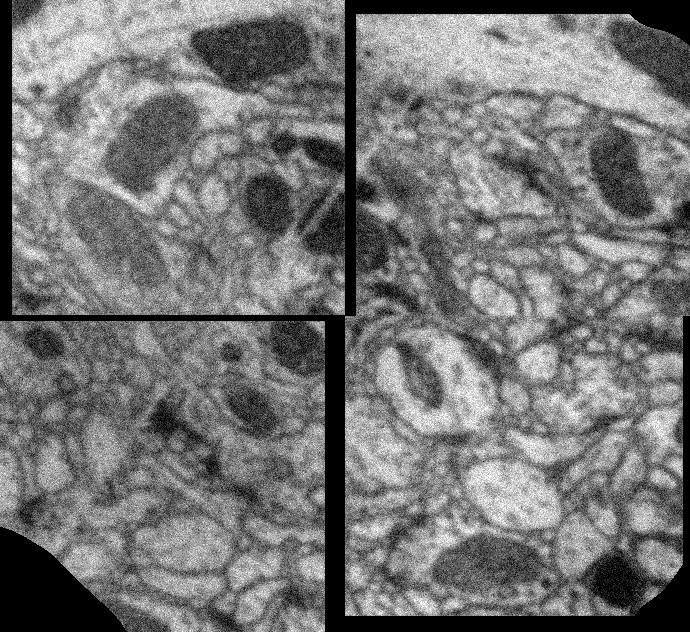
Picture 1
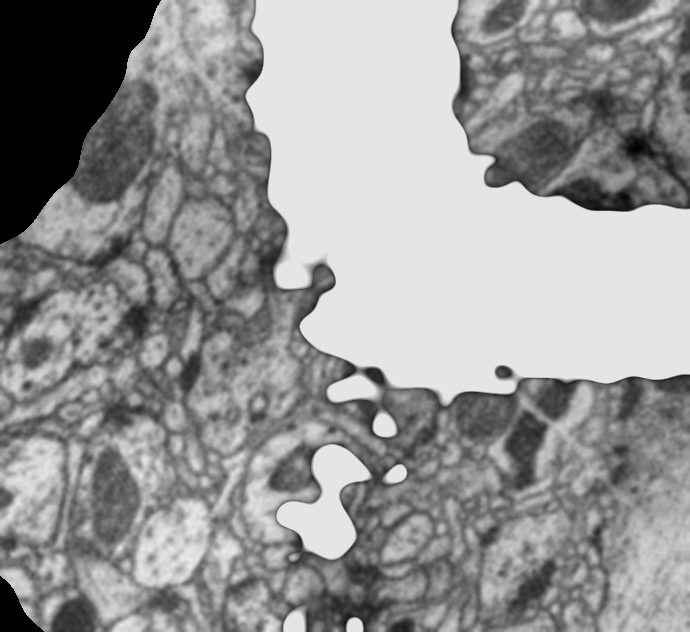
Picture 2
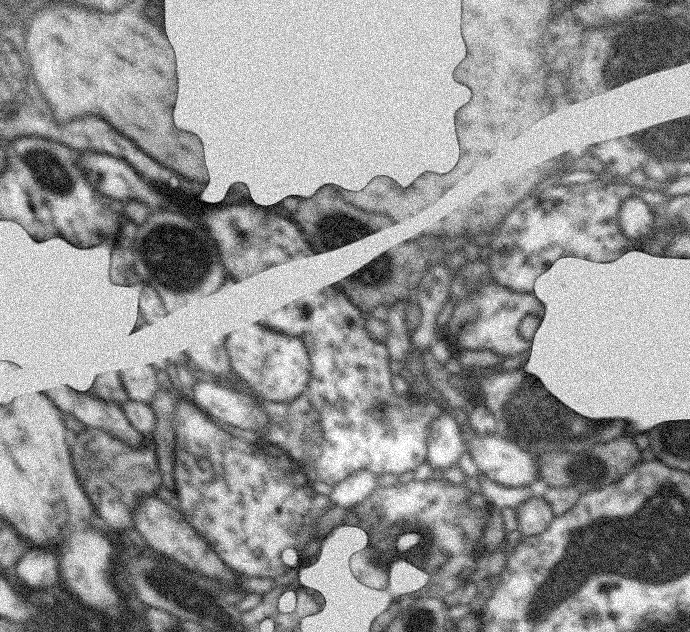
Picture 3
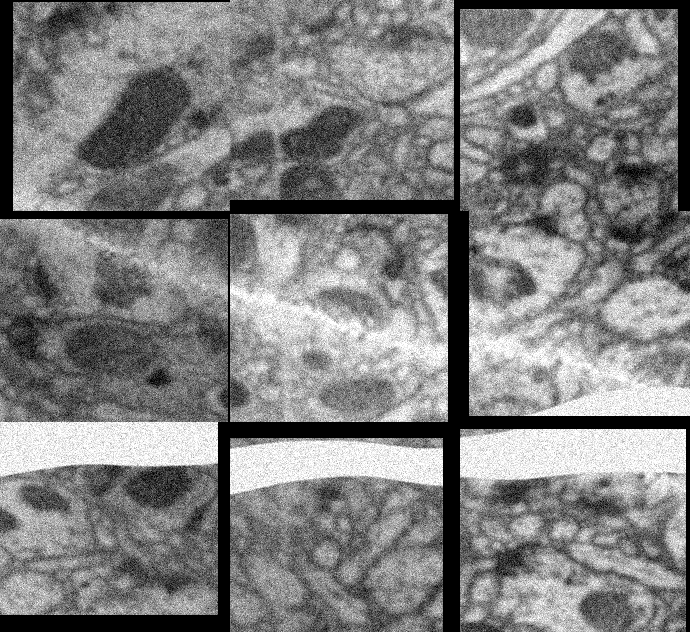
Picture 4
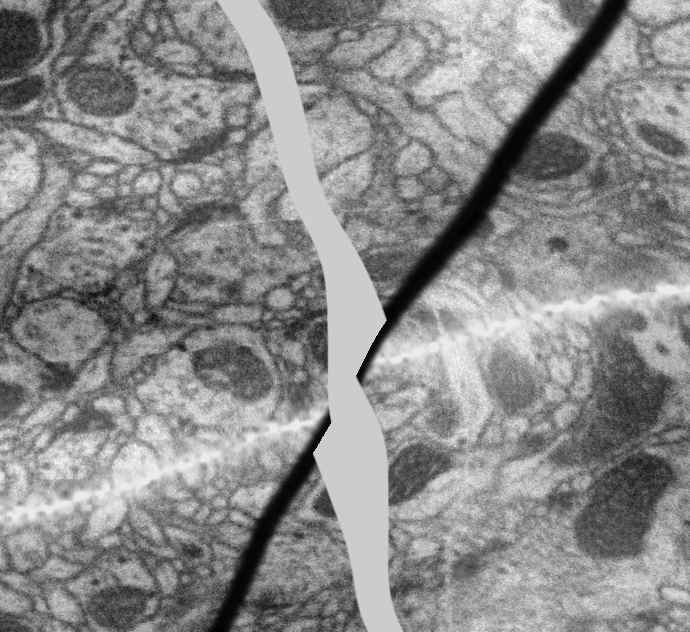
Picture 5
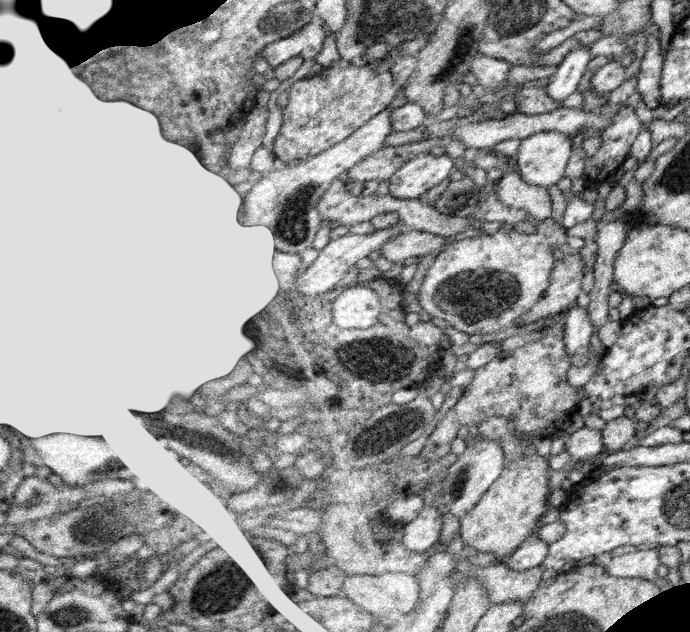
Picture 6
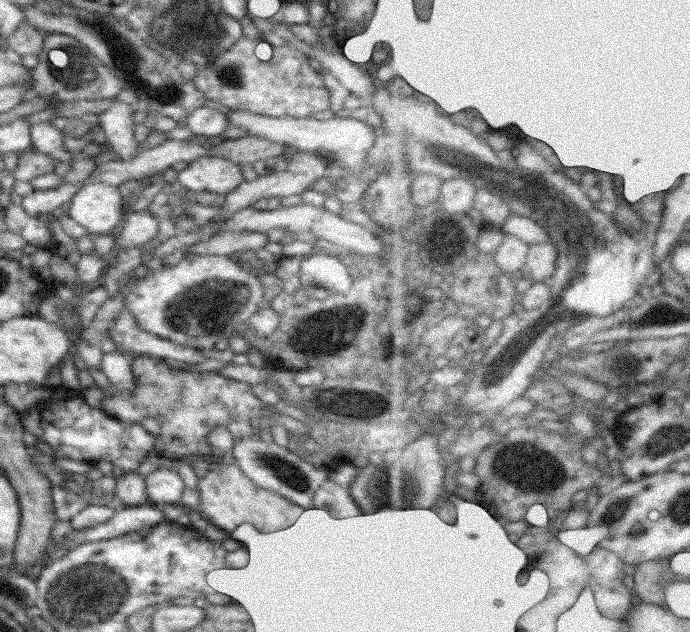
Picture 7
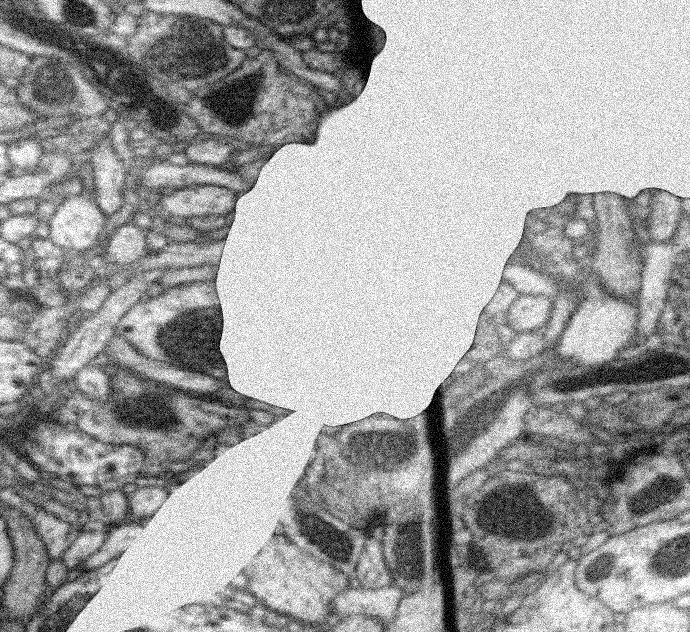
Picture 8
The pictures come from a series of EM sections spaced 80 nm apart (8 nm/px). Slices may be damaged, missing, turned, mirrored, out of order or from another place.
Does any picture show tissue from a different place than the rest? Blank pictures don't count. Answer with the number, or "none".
3

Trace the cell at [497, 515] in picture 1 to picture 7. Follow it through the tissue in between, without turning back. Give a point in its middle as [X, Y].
[24, 349]

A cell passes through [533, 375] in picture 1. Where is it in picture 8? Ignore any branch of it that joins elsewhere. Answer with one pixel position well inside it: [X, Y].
[74, 226]

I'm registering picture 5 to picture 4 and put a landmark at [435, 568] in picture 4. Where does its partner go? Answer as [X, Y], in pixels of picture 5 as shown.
[267, 146]

